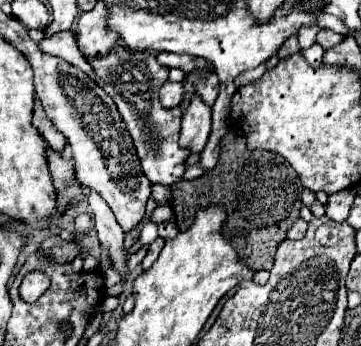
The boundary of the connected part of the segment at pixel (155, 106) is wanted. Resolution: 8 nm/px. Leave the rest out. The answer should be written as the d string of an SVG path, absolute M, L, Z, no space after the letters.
M122 46L114 48L106 56L98 58L86 58L90 66L96 72L96 84L114 100L118 106L120 118L126 124L126 130L130 132L134 140L136 154L140 158L140 166L144 176L150 180L150 184L162 184L172 186L182 180L186 170L186 160L190 156L190 150L180 146L180 108L162 108L158 90L168 80L168 66L162 66L156 62L156 56L152 52L138 52L126 50Z

